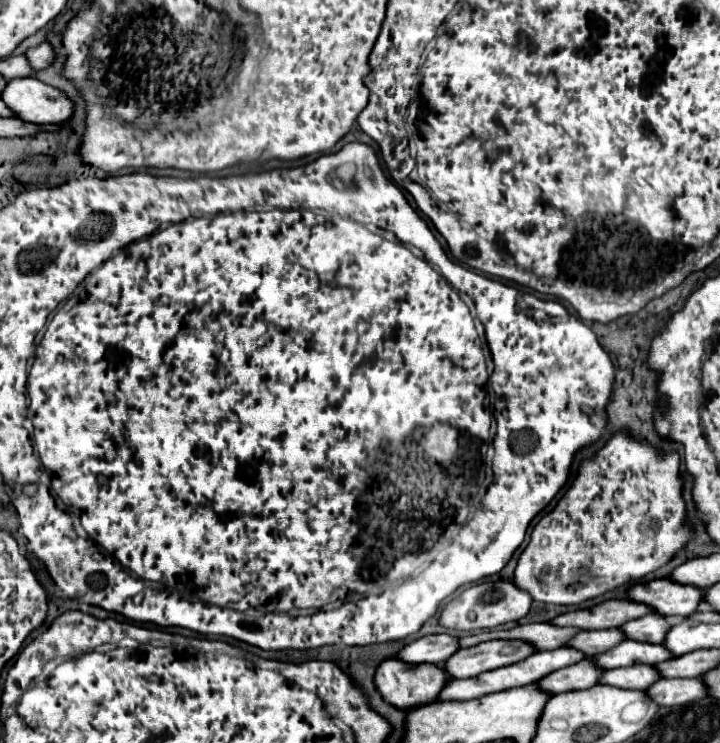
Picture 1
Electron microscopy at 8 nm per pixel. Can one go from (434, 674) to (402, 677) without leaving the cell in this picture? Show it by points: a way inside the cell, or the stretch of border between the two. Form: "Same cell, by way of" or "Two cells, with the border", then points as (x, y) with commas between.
Same cell, by way of (418, 677)

